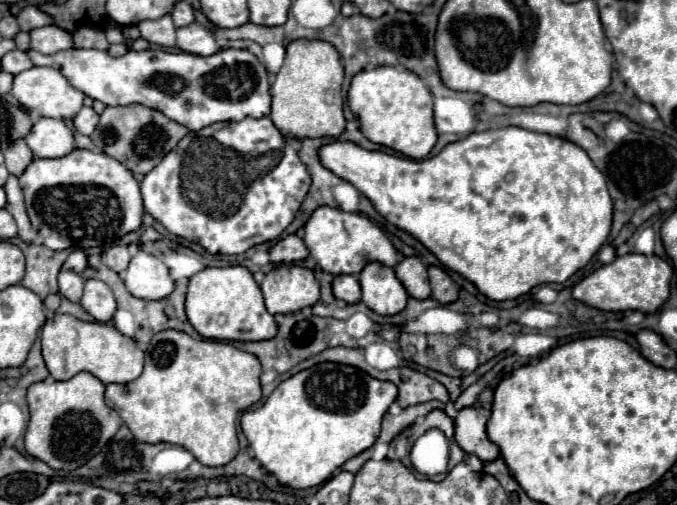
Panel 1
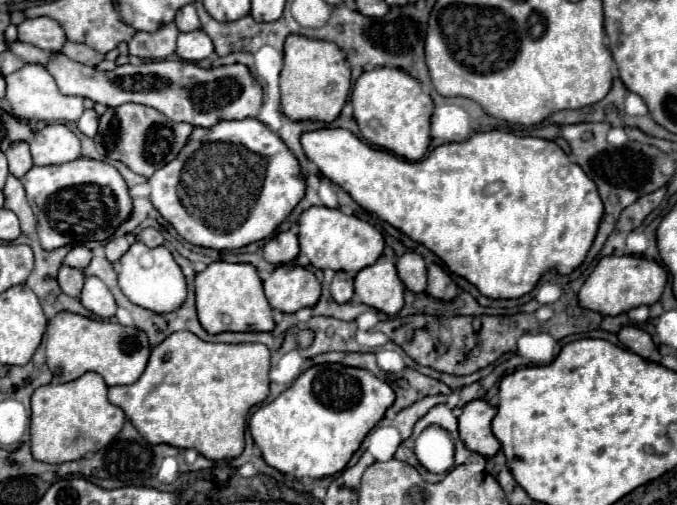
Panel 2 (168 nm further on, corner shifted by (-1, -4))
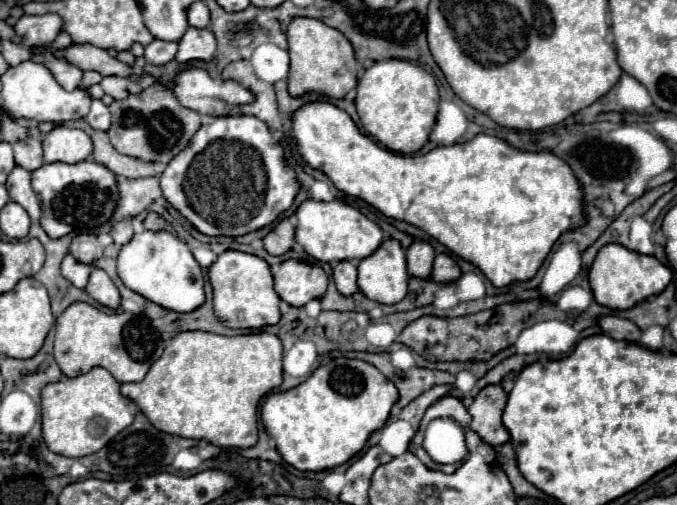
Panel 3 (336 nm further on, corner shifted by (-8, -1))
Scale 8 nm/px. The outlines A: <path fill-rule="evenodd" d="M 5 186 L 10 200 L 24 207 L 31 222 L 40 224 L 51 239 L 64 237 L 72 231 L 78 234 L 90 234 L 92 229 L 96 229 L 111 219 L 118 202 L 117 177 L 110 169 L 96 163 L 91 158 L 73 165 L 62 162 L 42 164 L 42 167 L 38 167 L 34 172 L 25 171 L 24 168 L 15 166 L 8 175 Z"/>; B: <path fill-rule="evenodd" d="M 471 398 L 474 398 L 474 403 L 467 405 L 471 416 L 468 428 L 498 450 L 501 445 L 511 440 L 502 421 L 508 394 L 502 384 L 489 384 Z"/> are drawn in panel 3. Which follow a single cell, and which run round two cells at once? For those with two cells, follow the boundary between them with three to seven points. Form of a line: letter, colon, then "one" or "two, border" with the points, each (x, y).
A: two, border (31, 172), (31, 188), (37, 197), (40, 208), (38, 222)
B: one

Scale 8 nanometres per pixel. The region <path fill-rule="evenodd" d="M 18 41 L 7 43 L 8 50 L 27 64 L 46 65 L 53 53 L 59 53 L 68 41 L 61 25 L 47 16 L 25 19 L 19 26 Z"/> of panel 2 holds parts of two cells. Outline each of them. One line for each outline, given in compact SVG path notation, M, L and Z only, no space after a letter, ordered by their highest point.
M47 16L25 19L16 28L18 41L31 44L47 52L59 53L68 41L61 25Z
M17 41L15 43L7 43L8 50L17 54L17 57L21 58L21 61L27 64L41 64L46 65L49 61L49 57L53 56L53 52L47 52L41 50L31 44Z

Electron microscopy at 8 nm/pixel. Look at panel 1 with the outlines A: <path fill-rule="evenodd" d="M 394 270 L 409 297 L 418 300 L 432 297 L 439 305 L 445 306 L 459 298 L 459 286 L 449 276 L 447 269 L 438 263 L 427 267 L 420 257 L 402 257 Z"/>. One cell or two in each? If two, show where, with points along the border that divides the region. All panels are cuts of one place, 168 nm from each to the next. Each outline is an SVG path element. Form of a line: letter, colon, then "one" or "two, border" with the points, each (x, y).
A: two, border (427, 267), (429, 282), (431, 296)

